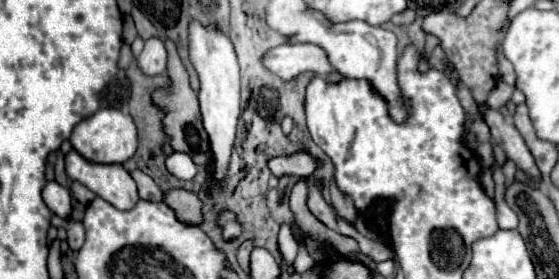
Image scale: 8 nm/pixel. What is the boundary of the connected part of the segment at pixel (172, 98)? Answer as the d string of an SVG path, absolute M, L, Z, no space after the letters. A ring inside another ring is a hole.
M165 38L165 46L167 46L167 52L169 52L169 64L167 64L167 72L169 72L169 78L171 78L171 90L157 90L153 92L153 102L159 104L161 108L165 108L167 116L165 116L165 128L167 128L167 134L171 136L171 146L173 150L177 152L185 152L193 158L193 162L197 166L211 166L213 162L213 154L211 154L211 148L209 148L209 136L203 128L203 122L201 122L201 112L199 112L199 100L197 100L197 94L191 90L189 86L189 74L187 70L183 68L183 62L177 54L177 48L171 40Z

